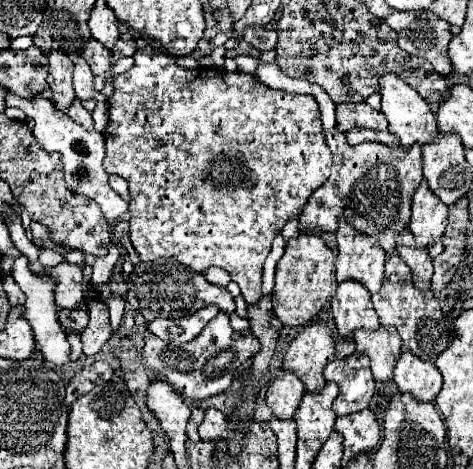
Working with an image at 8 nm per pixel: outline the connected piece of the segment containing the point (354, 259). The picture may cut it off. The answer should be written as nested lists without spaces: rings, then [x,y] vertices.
[[[339,220],[337,228],[337,260],[335,276],[337,282],[355,280],[363,284],[371,294],[381,288],[385,252],[379,244],[367,236],[355,232],[345,220]]]

